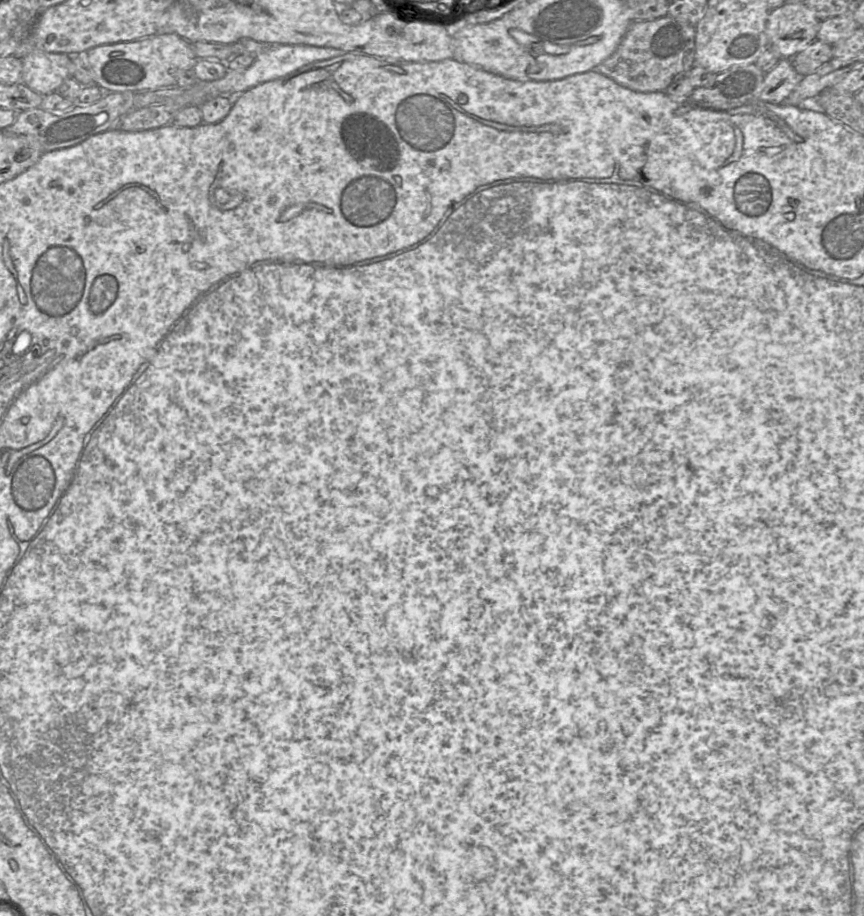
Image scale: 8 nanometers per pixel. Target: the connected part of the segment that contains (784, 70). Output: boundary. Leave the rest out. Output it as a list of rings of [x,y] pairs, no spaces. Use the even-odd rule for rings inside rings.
[[[782,57],[773,69],[765,73],[764,88],[759,99],[772,104],[784,104],[802,77],[791,59]]]

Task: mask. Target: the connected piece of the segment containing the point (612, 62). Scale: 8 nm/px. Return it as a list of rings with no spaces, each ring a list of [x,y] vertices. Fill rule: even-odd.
[[[664,16],[655,20],[649,20],[649,21],[633,21],[631,25],[629,26],[628,30],[626,31],[624,37],[622,38],[620,44],[618,45],[617,49],[614,51],[614,53],[601,62],[598,66],[595,67],[595,69],[591,71],[597,71],[598,73],[607,76],[608,78],[615,81],[617,84],[626,87],[628,89],[631,89],[633,91],[637,92],[664,92],[666,88],[676,79],[679,77],[685,75],[691,68],[695,66],[695,27],[680,21],[676,20],[669,16]]]

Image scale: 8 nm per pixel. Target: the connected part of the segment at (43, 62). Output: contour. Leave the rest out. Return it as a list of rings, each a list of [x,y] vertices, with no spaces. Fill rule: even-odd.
[[[33,51],[21,57],[22,81],[30,89],[47,95],[57,92],[69,75],[70,55]]]

